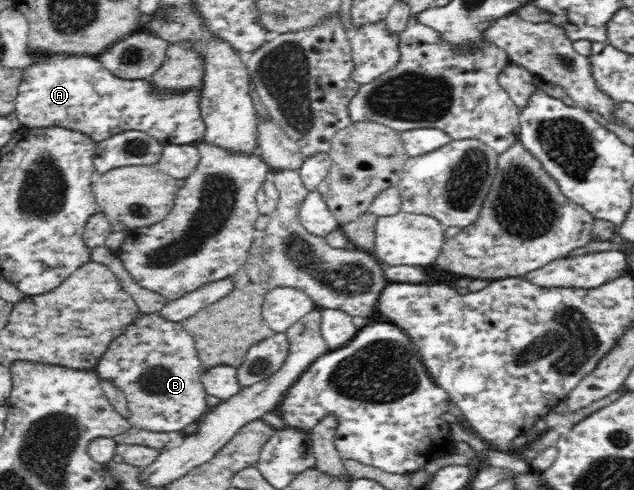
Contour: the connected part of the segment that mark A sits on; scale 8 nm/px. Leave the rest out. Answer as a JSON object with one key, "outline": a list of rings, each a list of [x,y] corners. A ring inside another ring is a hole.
{"outline":[[[37,54],[36,62],[23,69],[23,77],[18,85],[16,99],[17,120],[20,127],[65,128],[91,138],[95,143],[109,139],[126,131],[145,132],[163,144],[187,145],[204,139],[206,123],[199,111],[200,89],[183,95],[158,95],[151,88],[151,82],[135,78],[119,78],[103,67],[96,56],[76,54]]]}

